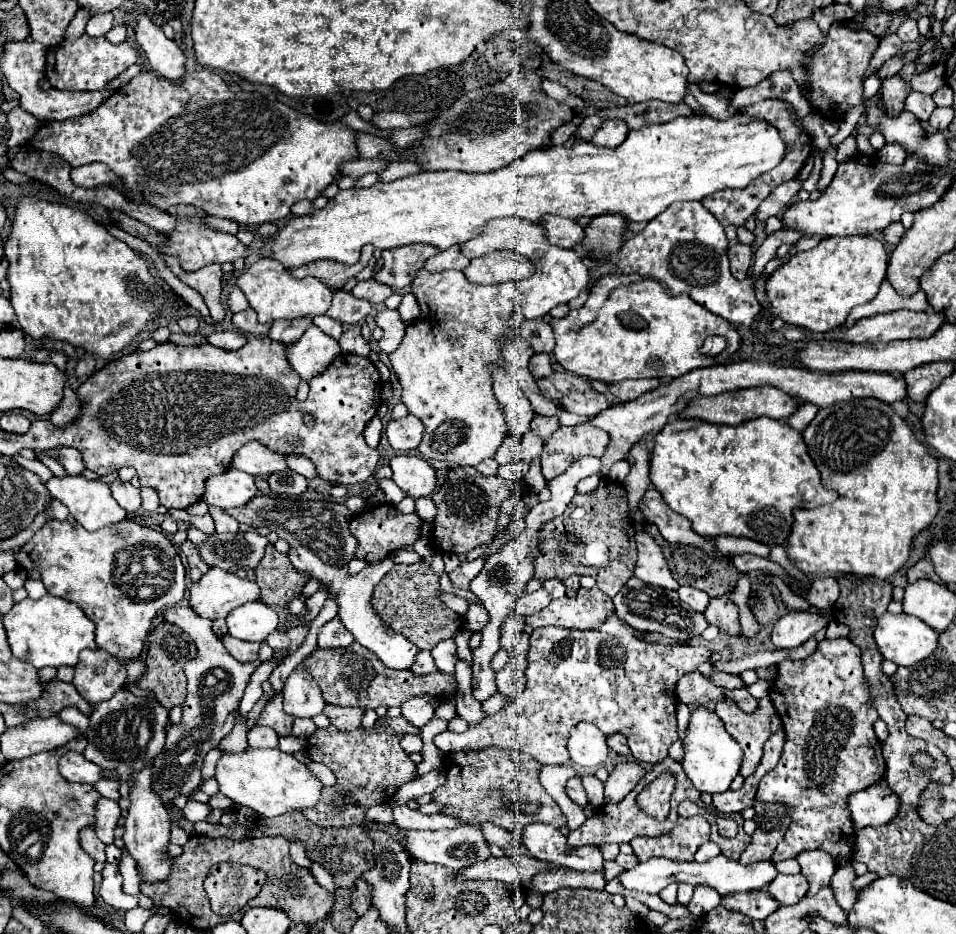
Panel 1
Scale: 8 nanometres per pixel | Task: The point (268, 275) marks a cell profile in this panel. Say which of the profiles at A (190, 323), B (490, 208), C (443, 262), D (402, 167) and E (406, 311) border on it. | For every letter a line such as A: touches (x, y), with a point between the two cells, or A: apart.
A: apart
B: touches (277, 261)
C: apart
D: apart
E: apart

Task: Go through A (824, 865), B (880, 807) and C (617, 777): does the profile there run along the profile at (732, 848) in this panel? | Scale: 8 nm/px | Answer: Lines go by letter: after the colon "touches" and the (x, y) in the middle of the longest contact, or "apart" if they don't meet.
A: apart
B: apart
C: apart

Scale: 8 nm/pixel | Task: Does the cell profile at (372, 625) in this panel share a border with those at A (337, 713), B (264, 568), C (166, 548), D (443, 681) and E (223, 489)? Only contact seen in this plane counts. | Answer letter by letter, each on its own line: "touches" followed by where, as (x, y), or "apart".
A: apart
B: touches (295, 566)
C: apart
D: touches (379, 658)
E: touches (243, 505)

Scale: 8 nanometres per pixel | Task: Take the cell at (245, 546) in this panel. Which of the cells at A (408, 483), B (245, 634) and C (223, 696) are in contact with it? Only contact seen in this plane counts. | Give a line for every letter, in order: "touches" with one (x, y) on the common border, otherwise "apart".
A: apart
B: apart
C: apart

